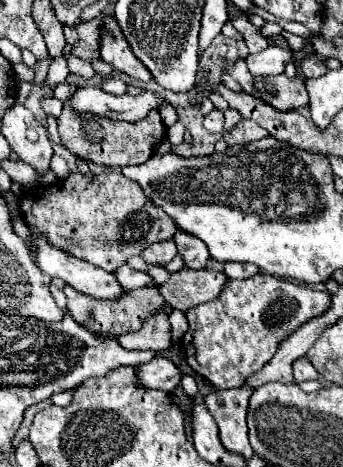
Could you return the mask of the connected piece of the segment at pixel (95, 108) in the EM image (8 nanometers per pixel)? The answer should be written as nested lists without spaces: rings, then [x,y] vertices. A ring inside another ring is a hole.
[[[84,86],[70,98],[68,104],[76,112],[90,112],[90,114],[108,116],[114,120],[138,122],[152,108],[158,108],[162,102],[164,102],[164,98],[154,92],[142,92],[140,96],[128,96],[128,94],[114,96],[100,88]]]

